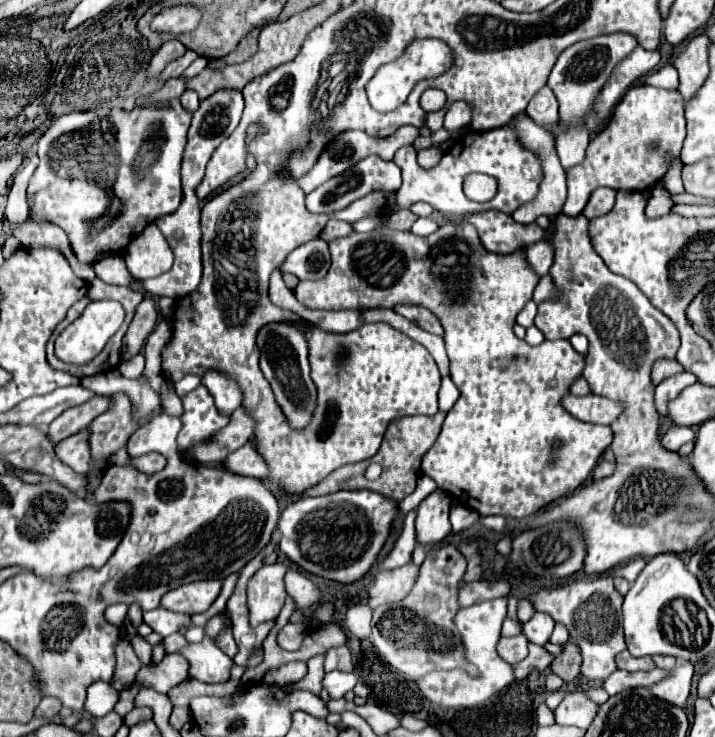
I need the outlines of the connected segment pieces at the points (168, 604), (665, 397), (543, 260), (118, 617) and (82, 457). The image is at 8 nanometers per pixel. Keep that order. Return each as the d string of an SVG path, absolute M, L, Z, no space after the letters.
M194 581L194 583L186 583L182 587L176 587L172 591L168 591L162 601L160 607L168 609L168 611L178 611L178 613L204 613L214 599L218 597L222 589L220 581Z
M684 371L684 373L672 375L672 377L664 379L660 385L656 385L656 409L658 409L658 413L666 415L666 403L670 399L678 397L678 393L684 387L692 385L692 383L696 383L696 377L692 373L688 373L688 371Z
M544 241L534 243L534 245L526 247L524 253L526 253L526 261L530 263L530 267L536 275L542 277L548 273L550 265L552 265L552 249L548 243L544 243Z
M112 605L106 609L106 619L110 619L110 623L116 623L116 625L124 625L128 617L128 605Z
M80 431L56 445L56 455L62 463L72 467L76 473L86 475L90 471L90 447L88 431Z

